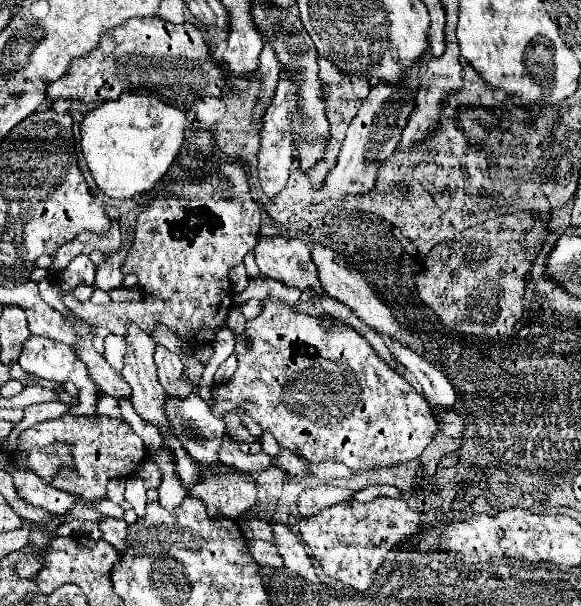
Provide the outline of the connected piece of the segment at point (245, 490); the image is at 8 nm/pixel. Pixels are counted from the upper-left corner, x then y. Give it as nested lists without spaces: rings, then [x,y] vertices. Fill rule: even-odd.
[[[223,465],[223,471],[207,471],[203,467],[203,483],[191,487],[191,495],[207,503],[209,515],[219,511],[225,517],[237,519],[255,503],[257,489],[249,473]]]

